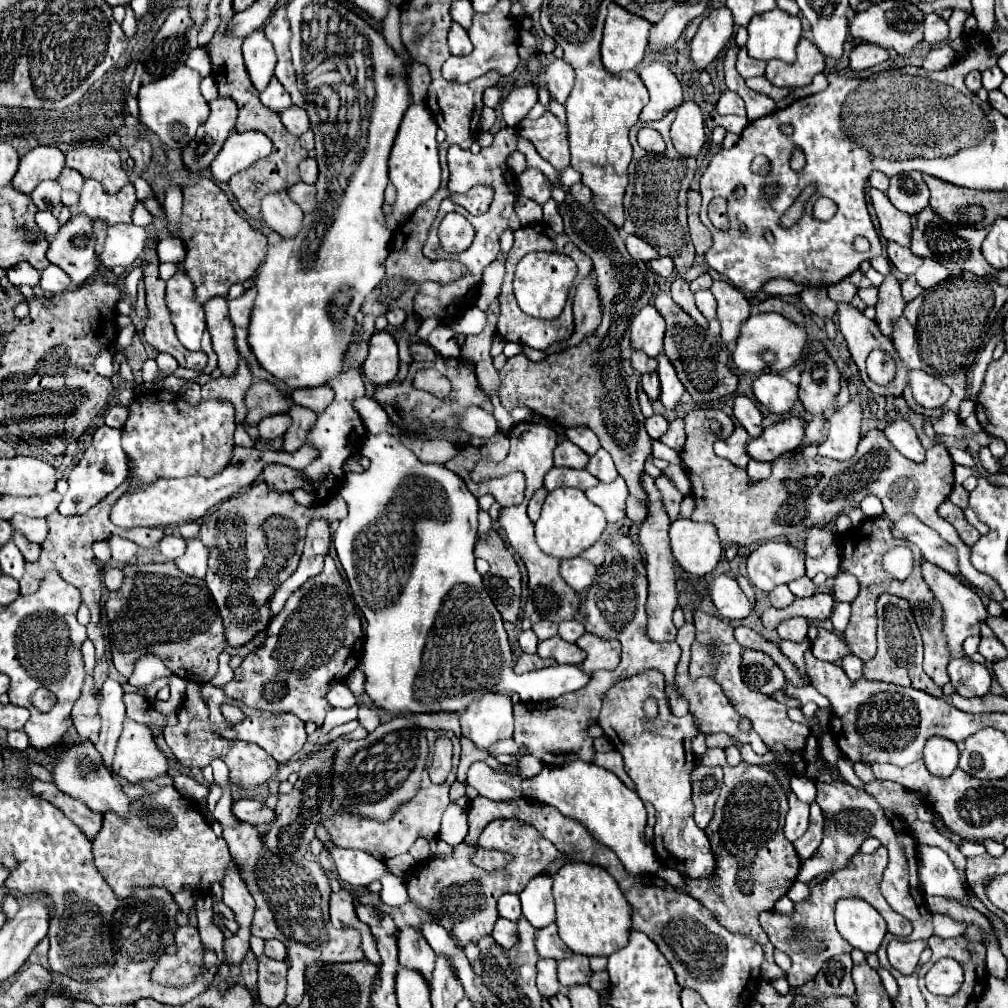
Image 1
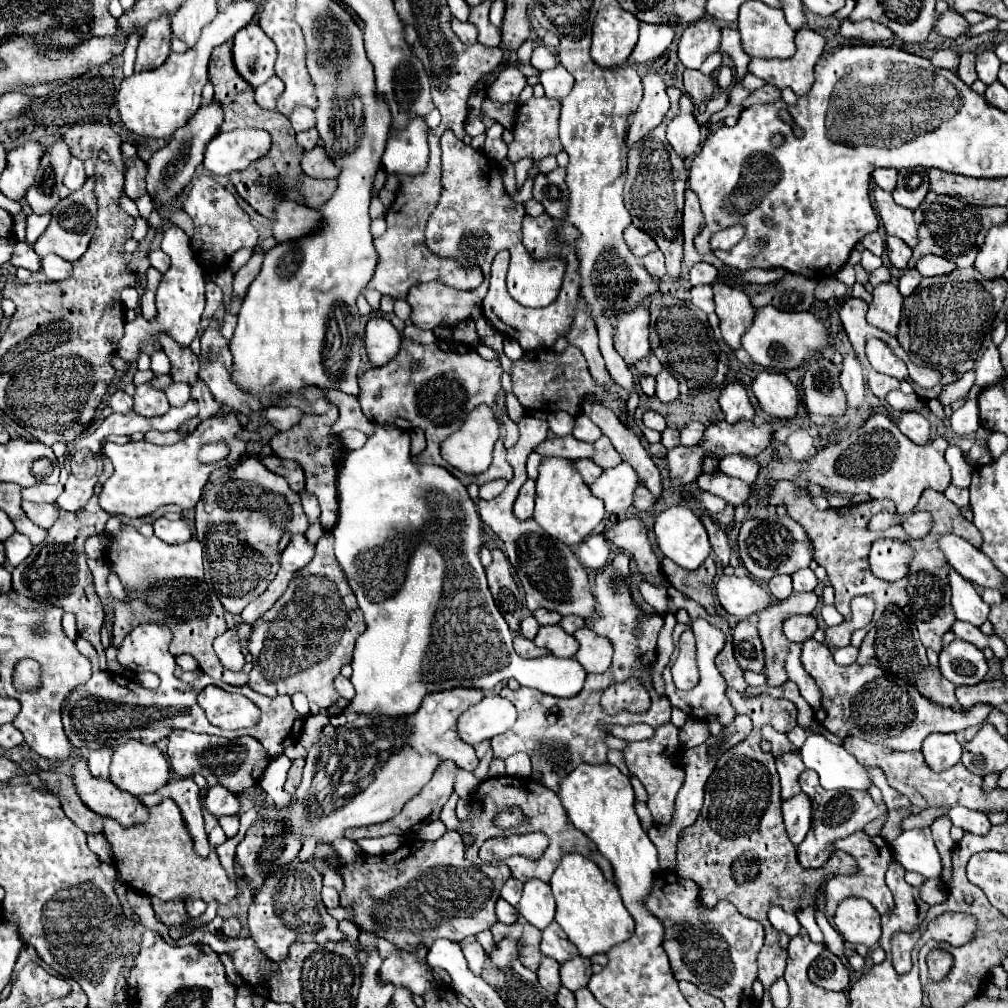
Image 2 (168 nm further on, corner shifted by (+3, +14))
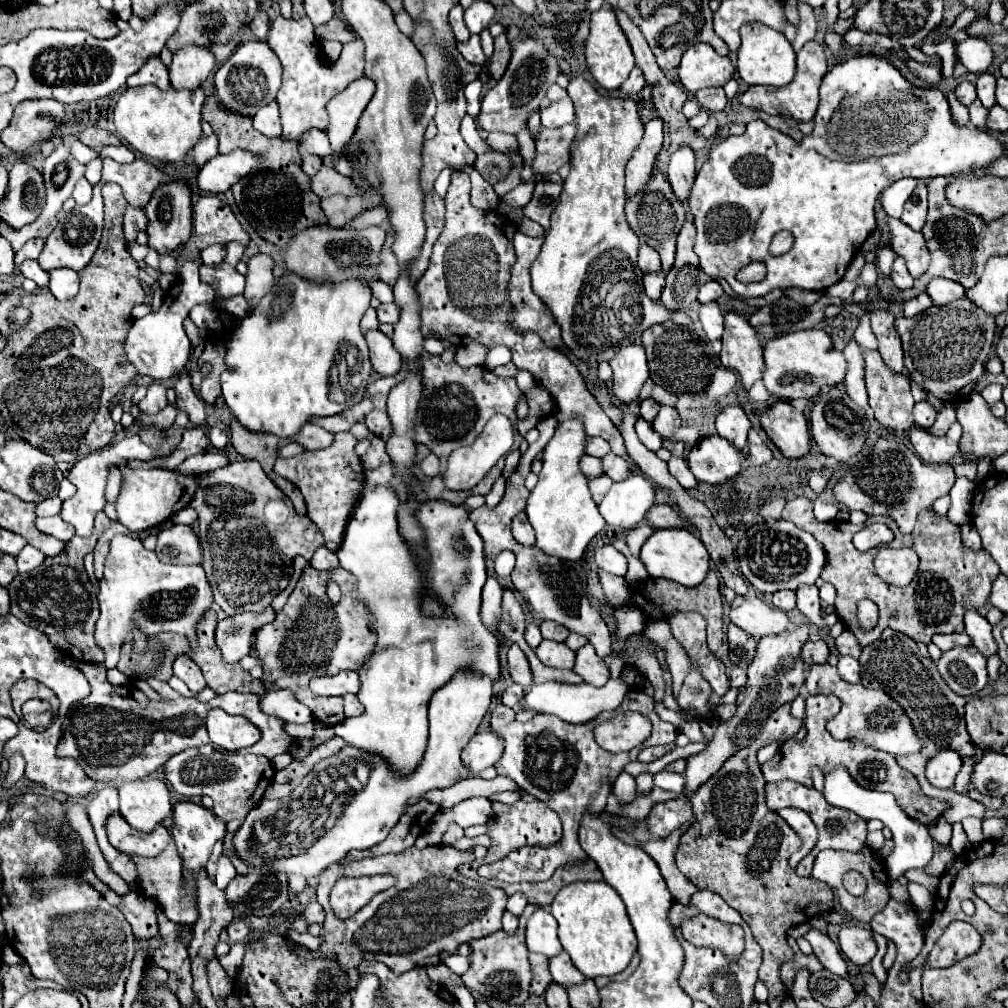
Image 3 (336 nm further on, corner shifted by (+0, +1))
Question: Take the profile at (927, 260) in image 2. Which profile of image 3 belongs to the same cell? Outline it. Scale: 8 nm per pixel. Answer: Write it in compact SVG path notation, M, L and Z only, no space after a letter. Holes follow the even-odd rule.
M934 278L932 284L928 284L928 296L932 298L932 302L936 306L948 306L960 298L964 298L964 288L956 282L948 282L948 280L942 280L942 278Z

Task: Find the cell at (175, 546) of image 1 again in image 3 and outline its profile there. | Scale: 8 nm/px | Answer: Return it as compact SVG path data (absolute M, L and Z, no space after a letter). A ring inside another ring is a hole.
M174 524L158 534L156 556L164 564L202 564L202 550L192 526Z

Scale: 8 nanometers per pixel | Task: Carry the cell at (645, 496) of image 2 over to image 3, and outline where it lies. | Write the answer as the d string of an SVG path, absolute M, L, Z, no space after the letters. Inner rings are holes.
M654 504L652 510L648 510L648 524L652 524L654 528L690 528L690 524L686 522L686 518L680 516L680 512L676 512L674 508L662 504Z

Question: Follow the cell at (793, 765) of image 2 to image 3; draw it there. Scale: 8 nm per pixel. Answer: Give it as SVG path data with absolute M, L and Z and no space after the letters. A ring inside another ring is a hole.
M808 696L806 698L806 710L804 710L804 728L806 728L806 736L804 740L796 740L790 738L786 740L778 754L760 764L760 770L764 774L764 778L768 782L778 782L782 778L790 778L802 786L812 786L812 776L810 776L810 768L818 766L822 770L822 774L826 776L834 766L844 766L850 776L854 778L854 782L858 782L862 788L868 790L882 790L882 792L890 792L896 796L898 806L914 820L922 822L922 824L932 824L936 822L944 810L948 808L948 804L936 800L936 798L928 798L924 796L924 792L918 786L918 780L904 768L898 766L898 762L894 760L894 756L890 756L888 752L880 752L872 746L866 744L848 744L848 742L840 742L834 740L828 730L826 730L826 722L832 718L832 714L836 714L840 710L840 700L836 696Z

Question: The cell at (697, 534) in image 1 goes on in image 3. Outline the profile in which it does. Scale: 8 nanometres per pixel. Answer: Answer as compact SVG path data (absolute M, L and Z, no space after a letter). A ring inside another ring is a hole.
M666 528L666 530L656 530L640 548L640 562L644 564L646 572L652 578L666 578L674 580L686 588L698 586L708 570L710 570L710 556L706 552L706 546L698 540L698 536L690 530L684 528Z

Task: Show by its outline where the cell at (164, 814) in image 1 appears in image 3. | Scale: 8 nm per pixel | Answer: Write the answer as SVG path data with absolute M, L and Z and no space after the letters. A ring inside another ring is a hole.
M172 842L168 844L168 850L164 850L164 854L156 856L156 858L134 858L136 868L138 868L138 876L140 876L140 888L144 890L142 894L148 898L156 898L160 906L164 906L164 914L172 920L172 922L180 922L180 924L194 924L198 920L198 908L194 906L194 900L188 896L180 894L180 886L184 884L182 880L182 862L180 862L180 854L176 854L176 846L172 846Z

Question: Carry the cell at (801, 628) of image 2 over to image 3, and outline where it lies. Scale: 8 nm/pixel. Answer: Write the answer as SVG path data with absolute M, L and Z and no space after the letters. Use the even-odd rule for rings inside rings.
M818 640L818 642L806 642L804 644L804 650L802 650L802 658L808 666L812 664L826 664L828 662L828 656L830 656L830 650L826 646L824 640Z

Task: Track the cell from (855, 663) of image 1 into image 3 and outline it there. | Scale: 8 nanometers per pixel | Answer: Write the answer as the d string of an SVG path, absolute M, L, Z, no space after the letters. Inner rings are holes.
M840 656L840 660L838 660L838 672L850 684L860 682L860 664L852 656Z

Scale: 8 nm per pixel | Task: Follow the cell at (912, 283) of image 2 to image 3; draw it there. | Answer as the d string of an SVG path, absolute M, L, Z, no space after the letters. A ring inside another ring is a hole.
M920 292L916 298L904 302L904 316L906 318L914 318L916 314L922 314L924 310L928 310L932 306L932 300L926 292Z

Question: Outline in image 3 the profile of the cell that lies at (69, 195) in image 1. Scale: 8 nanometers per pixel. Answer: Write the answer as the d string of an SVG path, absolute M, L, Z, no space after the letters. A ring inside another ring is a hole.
M82 178L82 180L76 184L72 196L74 196L76 204L88 204L88 202L92 200L92 184L90 184L86 178Z

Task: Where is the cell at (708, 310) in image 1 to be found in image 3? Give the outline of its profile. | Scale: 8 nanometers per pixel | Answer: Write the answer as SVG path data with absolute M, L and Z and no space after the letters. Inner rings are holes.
M716 302L700 306L700 322L708 340L720 340L724 332L724 314Z

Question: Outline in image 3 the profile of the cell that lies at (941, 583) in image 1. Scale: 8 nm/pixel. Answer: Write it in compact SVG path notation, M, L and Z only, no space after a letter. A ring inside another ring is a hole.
M966 610L964 622L966 622L966 634L972 638L972 644L984 656L998 654L998 646L992 638L992 626L988 624L988 620L984 616L980 616L976 610Z

